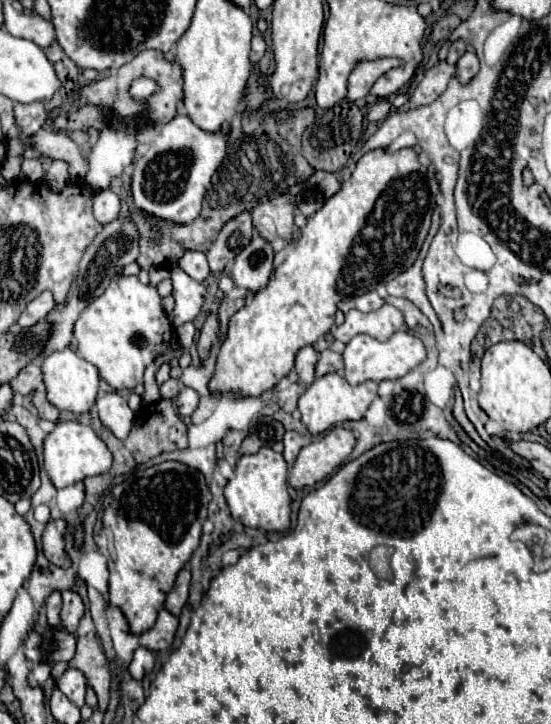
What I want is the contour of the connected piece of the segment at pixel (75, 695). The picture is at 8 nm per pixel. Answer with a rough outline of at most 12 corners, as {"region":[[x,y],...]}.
{"region":[[67,668],[57,688],[79,708],[85,704],[87,680]]}

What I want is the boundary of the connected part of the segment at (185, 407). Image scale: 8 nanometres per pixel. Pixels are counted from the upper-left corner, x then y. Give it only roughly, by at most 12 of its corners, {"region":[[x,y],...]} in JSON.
{"region":[[185,388],[177,396],[181,416],[191,416],[199,406],[193,388]]}

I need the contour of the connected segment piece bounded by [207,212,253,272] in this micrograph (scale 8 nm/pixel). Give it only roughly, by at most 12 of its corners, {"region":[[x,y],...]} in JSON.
{"region":[[251,214],[231,218],[207,250],[211,272],[223,272],[253,236]]}

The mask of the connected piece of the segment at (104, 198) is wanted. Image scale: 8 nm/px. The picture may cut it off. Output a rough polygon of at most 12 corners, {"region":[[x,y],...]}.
{"region":[[111,190],[93,198],[93,214],[101,224],[119,216],[121,202]]}

